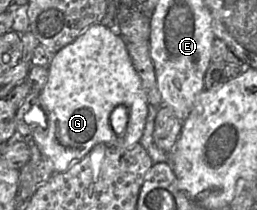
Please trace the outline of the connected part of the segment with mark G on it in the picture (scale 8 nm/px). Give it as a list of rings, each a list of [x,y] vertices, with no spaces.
[[[102,23],[91,25],[72,43],[54,54],[48,69],[48,80],[39,96],[46,127],[43,128],[43,120],[40,120],[40,126],[34,127],[31,136],[43,157],[53,162],[56,173],[67,171],[73,163],[85,157],[98,144],[128,148],[140,143],[148,115],[148,102],[126,41],[118,32]]]

